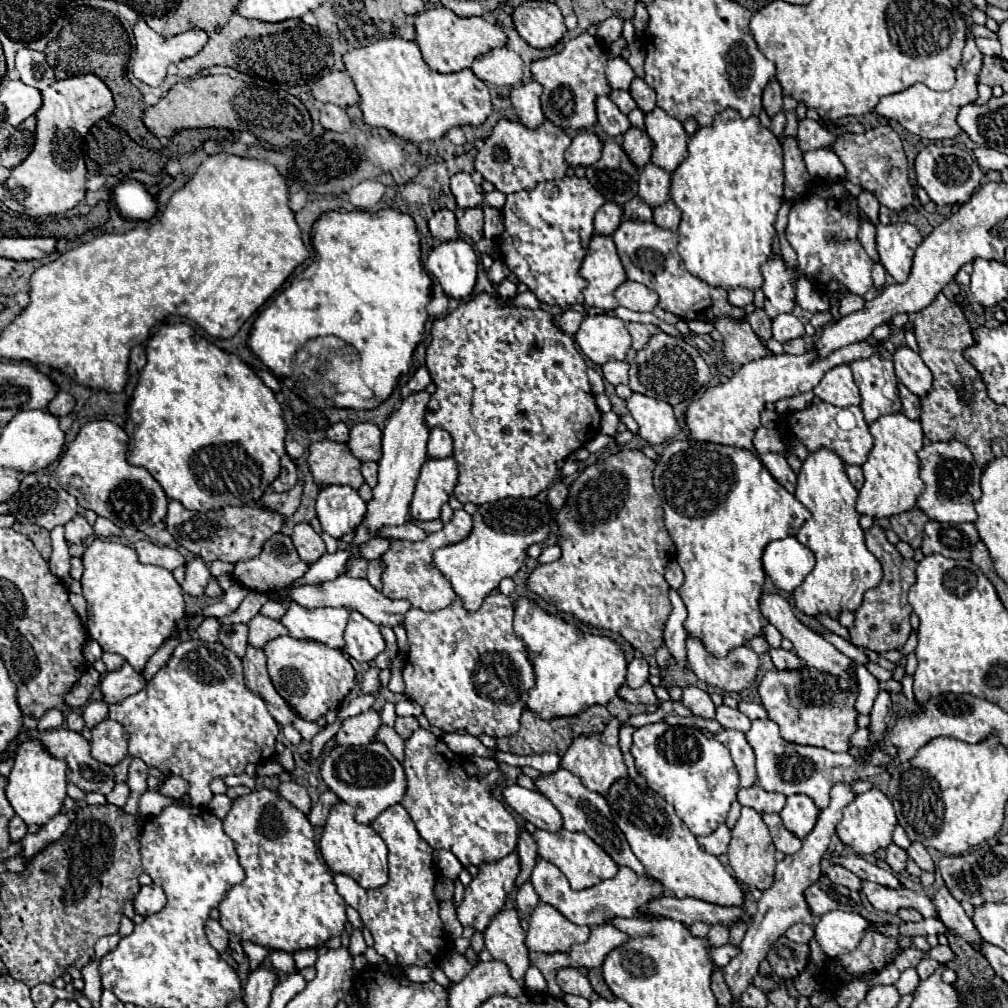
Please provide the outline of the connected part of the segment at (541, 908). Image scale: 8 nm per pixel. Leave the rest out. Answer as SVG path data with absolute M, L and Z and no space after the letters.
M539 903L529 919L525 947L529 953L567 953L575 943L587 941L587 927L565 919L555 907Z

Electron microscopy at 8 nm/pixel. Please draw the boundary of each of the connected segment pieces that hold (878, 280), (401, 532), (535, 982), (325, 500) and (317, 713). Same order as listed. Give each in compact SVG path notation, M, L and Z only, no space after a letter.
M875 263L871 277L873 277L873 285L875 285L877 291L881 291L881 289L885 287L885 275L887 275L887 273L885 273L885 267L883 267L881 263Z
M407 521L401 527L383 527L379 531L379 537L395 537L395 539L407 539L407 541L421 541L421 539L427 537L427 533L421 527L417 527L411 521Z
M531 965L531 967L527 969L525 987L527 987L529 991L545 991L545 989L547 989L547 981L545 981L543 973L541 973L535 965Z
M349 485L323 487L317 497L317 519L325 533L335 539L349 535L365 515L365 501Z
M287 635L269 641L263 651L275 691L305 721L317 721L329 709L337 709L355 687L355 669L341 649L331 649L317 641L299 641Z

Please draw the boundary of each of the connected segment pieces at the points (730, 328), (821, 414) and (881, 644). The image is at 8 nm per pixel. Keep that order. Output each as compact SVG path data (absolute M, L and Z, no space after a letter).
M719 317L715 329L723 335L723 361L731 365L745 365L753 359L761 359L767 355L765 347L761 345L759 337L747 323L747 319L733 319L733 317Z
M823 401L811 403L809 407L805 407L801 411L789 411L787 415L783 413L779 417L779 427L783 431L785 431L785 423L787 423L789 435L799 439L807 447L809 453L823 447L823 449L837 453L845 465L863 465L867 461L871 447L873 447L873 437L869 433L867 423L863 421L863 411L857 405L839 409L839 407L833 407Z
M873 525L871 529L865 531L865 543L867 549L879 559L879 563L885 569L883 581L879 587L871 589L863 597L863 605L855 611L855 627L851 629L851 643L857 647L865 647L871 651L889 651L889 649L899 649L907 641L911 633L909 625L909 615L911 615L911 605L907 603L907 593L909 587L915 583L915 567L917 563L913 559L903 559L895 545L891 545L885 537L885 531L879 525Z

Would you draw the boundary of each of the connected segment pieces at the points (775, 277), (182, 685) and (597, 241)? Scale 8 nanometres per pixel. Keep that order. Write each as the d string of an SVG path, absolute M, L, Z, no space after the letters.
M773 255L769 257L769 261L763 265L763 293L765 293L765 313L769 319L775 319L779 313L791 313L795 307L795 277L789 269L789 265L783 259L775 259Z
M201 639L179 643L165 667L155 673L145 689L109 707L109 719L121 723L129 733L131 757L143 759L149 767L159 769L167 777L179 775L189 781L189 797L197 807L209 805L213 797L209 783L215 777L241 775L247 763L263 765L271 761L271 757L275 757L275 737L279 735L279 725L269 715L265 701L245 687L241 659L221 643L205 643Z
M603 235L591 237L579 275L587 281L587 287L581 291L585 297L585 305L599 307L603 311L613 311L617 307L613 291L627 277L611 237L603 237Z

